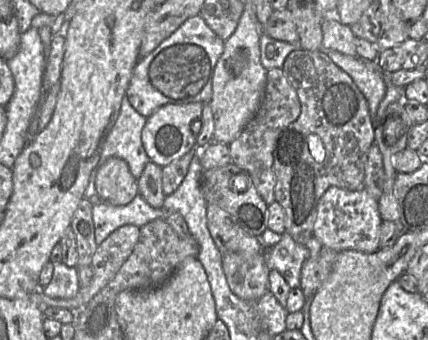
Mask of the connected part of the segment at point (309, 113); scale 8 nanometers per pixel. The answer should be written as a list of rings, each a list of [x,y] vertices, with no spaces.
[[[294,50],[287,56],[282,70],[297,93],[301,111],[296,121],[280,131],[273,149],[274,198],[284,212],[285,232],[295,242],[306,246],[313,236],[316,205],[329,187],[349,191],[364,189],[365,163],[368,151],[374,144],[374,125],[362,92],[323,50]]]

